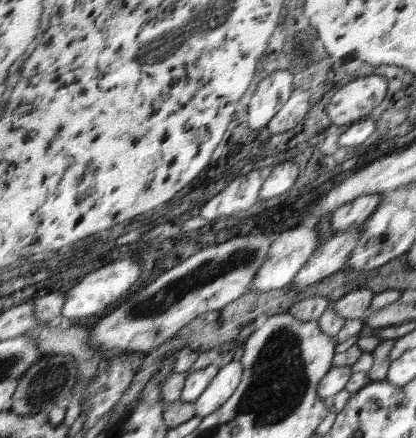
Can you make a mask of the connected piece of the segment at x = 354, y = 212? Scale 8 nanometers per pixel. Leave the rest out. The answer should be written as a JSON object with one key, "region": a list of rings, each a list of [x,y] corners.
{"region":[[[380,193],[364,195],[342,205],[330,221],[330,228],[335,233],[347,231],[354,225],[361,225],[370,218],[381,205],[382,196]]]}

